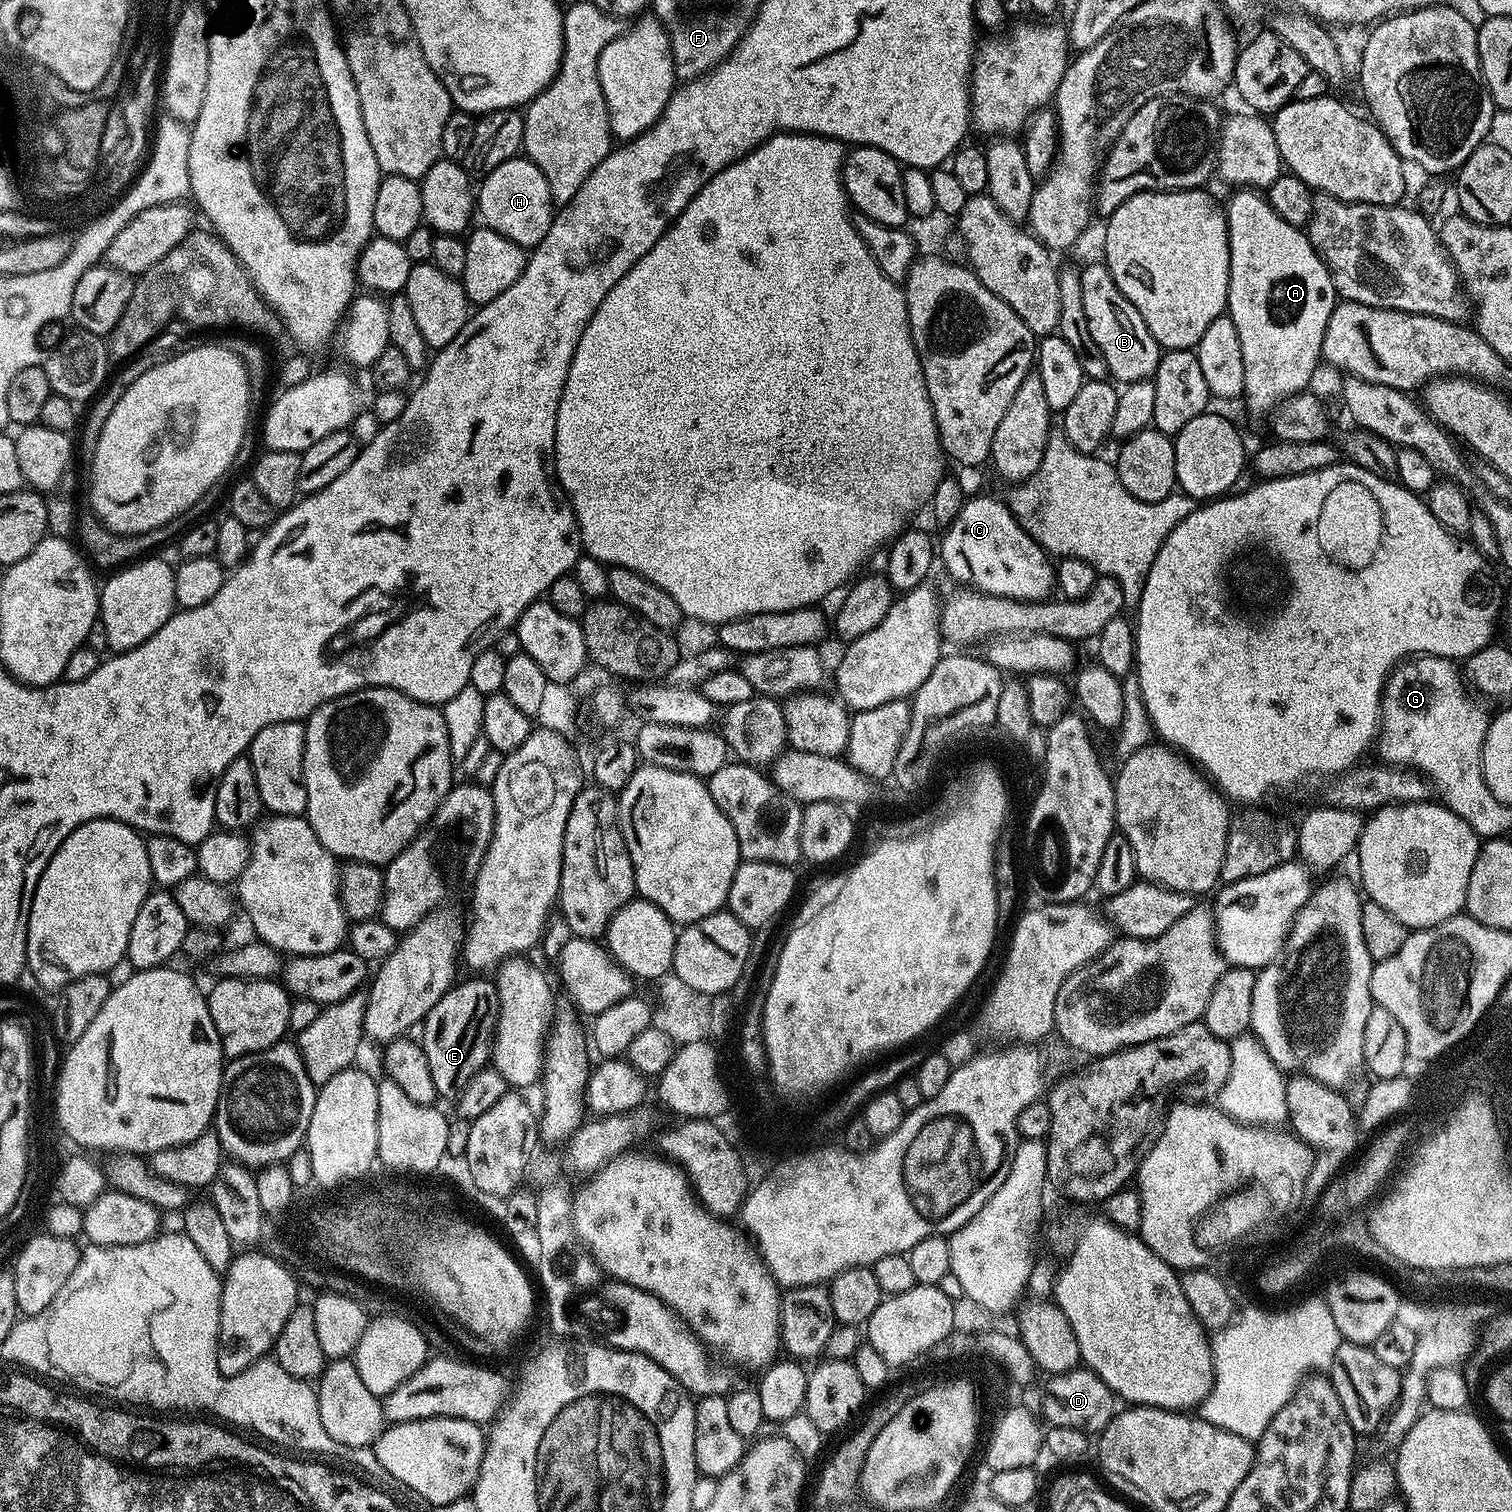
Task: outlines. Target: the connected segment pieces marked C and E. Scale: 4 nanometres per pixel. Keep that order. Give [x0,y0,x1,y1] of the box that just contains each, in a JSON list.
[[938,495,1057,600],[418,978,500,1097]]

